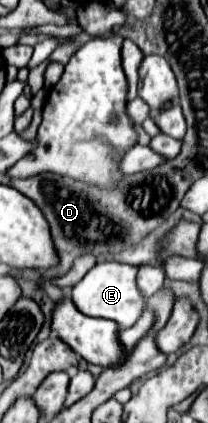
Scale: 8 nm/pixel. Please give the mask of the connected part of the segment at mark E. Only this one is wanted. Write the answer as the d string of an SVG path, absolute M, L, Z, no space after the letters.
M119 261L97 263L73 287L73 303L81 313L85 313L89 317L111 319L121 329L131 327L131 323L135 323L135 319L139 319L139 315L145 309L145 299L143 299L143 295L139 295L135 275L137 275L137 267L133 267L133 265L125 265L125 263L119 263Z

